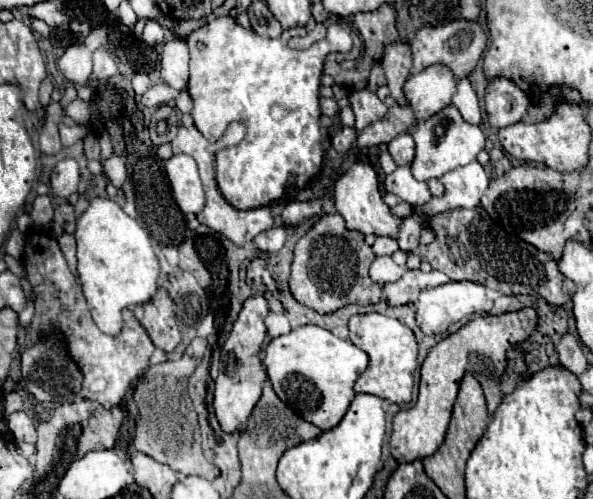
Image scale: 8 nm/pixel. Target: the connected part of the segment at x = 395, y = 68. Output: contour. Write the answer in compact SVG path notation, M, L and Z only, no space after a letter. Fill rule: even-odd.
M393 42L385 46L381 66L387 76L387 86L391 90L391 96L397 100L397 104L405 106L405 96L403 96L403 70L411 68L411 48L407 42Z

